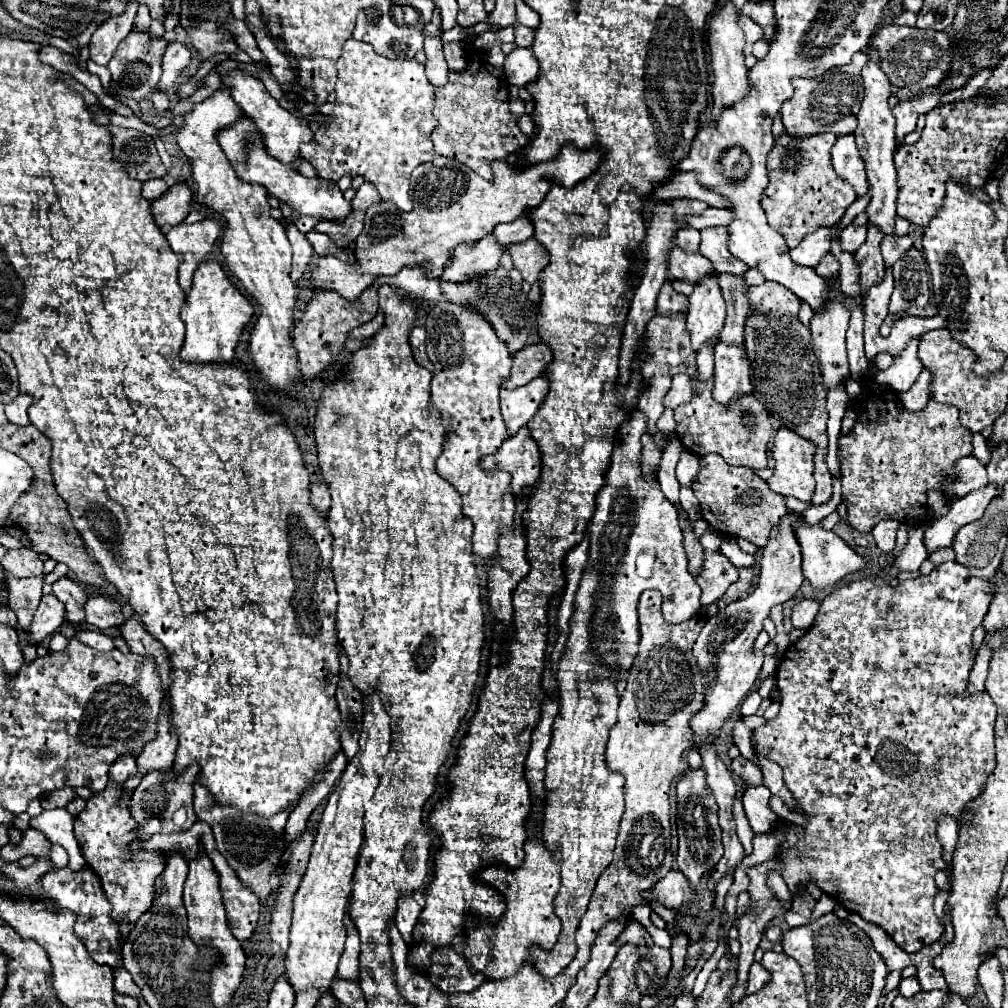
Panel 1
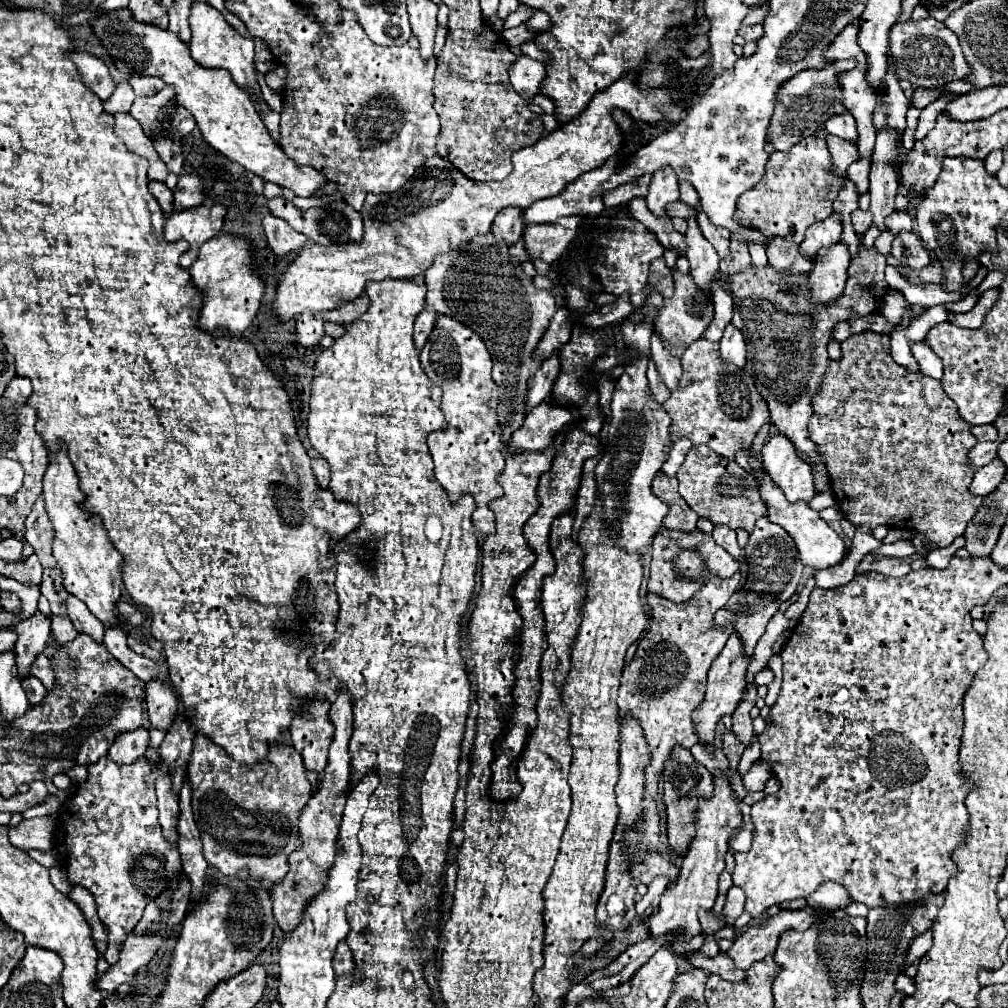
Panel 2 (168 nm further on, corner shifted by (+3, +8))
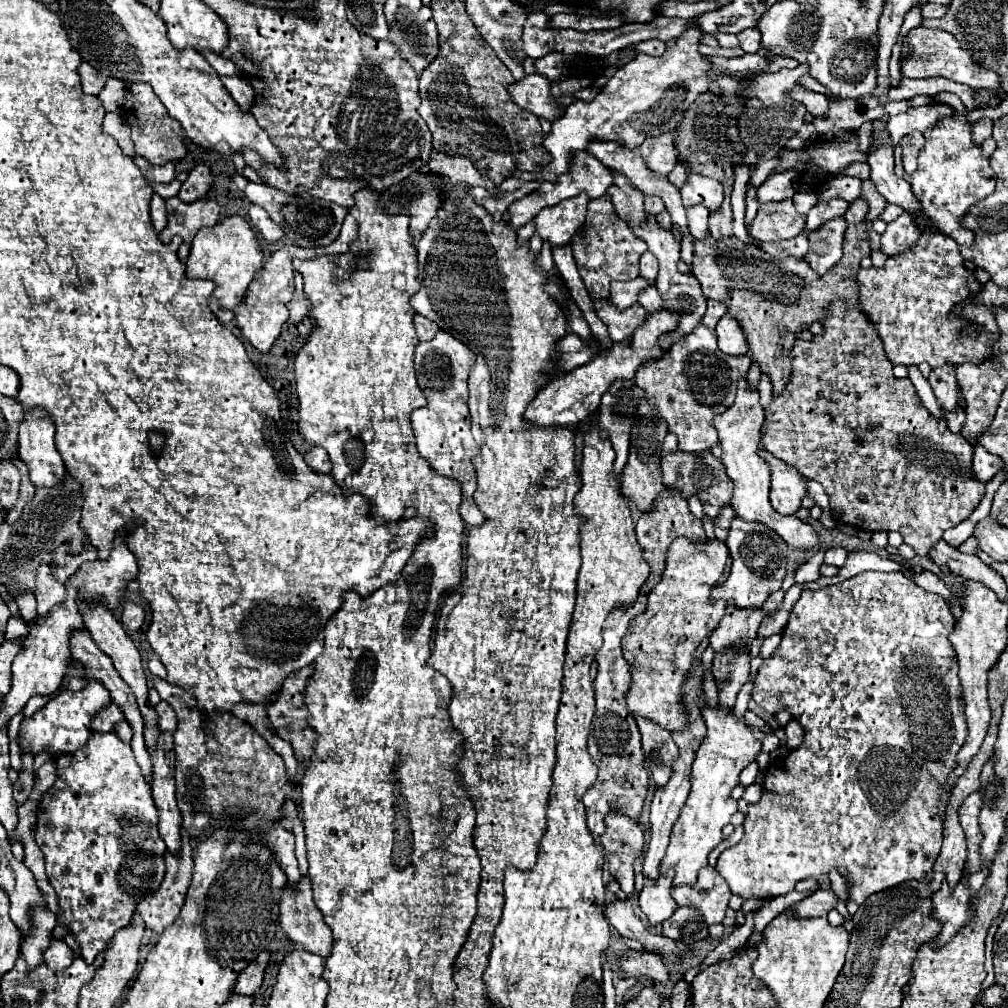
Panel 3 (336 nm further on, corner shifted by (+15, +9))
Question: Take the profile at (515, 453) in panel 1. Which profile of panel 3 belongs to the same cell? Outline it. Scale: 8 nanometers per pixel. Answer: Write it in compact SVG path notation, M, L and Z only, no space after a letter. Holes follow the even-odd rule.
M649 313L645 327L639 327L633 333L631 343L615 343L613 351L599 351L589 363L551 379L529 403L523 415L525 423L535 427L565 427L573 431L573 427L577 427L579 421L585 421L591 413L597 411L609 383L613 383L615 379L633 379L641 363L649 359L659 359L663 355L663 349L657 345L657 337L667 331L673 331L673 327L677 327L675 313Z

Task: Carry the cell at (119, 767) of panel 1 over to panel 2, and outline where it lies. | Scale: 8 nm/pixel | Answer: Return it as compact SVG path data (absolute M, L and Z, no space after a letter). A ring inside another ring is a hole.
M137 728L133 732L117 734L117 740L109 746L109 758L117 764L131 764L133 760L145 754L149 742L149 732L145 728Z

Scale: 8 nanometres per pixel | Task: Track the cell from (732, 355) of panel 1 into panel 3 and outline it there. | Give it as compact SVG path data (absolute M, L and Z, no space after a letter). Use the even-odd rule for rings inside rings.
M723 315L715 327L717 331L717 347L727 355L745 355L745 335L741 335L741 327L737 327L735 319Z

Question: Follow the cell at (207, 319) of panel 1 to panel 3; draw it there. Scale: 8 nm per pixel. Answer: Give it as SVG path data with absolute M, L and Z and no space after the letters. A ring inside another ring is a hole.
M233 215L223 223L217 223L209 229L207 227L201 229L195 235L191 243L191 255L187 259L187 277L209 279L215 283L215 291L209 297L209 309L221 323L231 323L235 319L233 309L239 303L243 303L249 283L257 277L261 267L263 267L263 253L251 225L243 217Z

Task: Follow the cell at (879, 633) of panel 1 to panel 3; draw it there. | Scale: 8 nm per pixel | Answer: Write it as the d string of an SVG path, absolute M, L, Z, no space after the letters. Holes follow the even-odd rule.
M865 571L861 575L855 575L843 583L829 585L817 591L805 589L799 597L799 601L793 605L789 623L783 631L783 639L773 653L771 659L767 659L757 673L757 679L753 683L753 701L767 713L781 713L789 711L793 719L797 719L805 731L801 747L793 749L783 759L775 759L767 771L763 781L763 795L757 803L749 803L747 817L743 823L745 835L743 839L727 847L719 859L717 859L717 871L727 881L731 893L737 893L743 901L757 897L761 901L773 899L777 895L785 895L795 889L795 883L807 877L819 879L821 875L829 875L831 871L845 869L845 883L847 883L847 895L857 905L865 903L869 893L885 891L889 887L895 887L905 881L921 881L931 883L933 879L933 865L941 851L943 841L943 827L941 817L937 815L937 787L945 781L945 775L953 769L953 759L957 751L961 749L961 743L965 741L967 727L965 727L965 715L961 715L961 687L957 677L957 653L949 641L949 635L955 629L955 617L951 613L949 601L945 601L937 593L929 593L915 585L911 579L907 579L901 571L897 573L877 573L877 571Z

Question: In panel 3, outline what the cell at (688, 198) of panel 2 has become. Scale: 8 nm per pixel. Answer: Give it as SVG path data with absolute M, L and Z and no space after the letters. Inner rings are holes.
M677 163L677 165L675 165L675 169L669 173L669 177L667 177L667 179L669 179L677 189L679 189L679 187L683 187L683 185L685 185L685 181L687 181L687 171L685 171L685 167L681 167L681 165Z

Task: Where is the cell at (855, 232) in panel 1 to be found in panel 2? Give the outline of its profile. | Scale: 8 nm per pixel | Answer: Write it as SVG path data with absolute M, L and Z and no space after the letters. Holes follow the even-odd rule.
M855 210L853 214L851 214L851 222L853 222L853 228L855 228L855 232L861 236L869 226L871 226L871 222L873 222L873 214L869 212L869 210Z

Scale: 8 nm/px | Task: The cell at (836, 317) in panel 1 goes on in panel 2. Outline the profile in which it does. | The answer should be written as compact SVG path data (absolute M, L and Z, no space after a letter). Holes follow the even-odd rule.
M843 242L821 248L817 252L815 268L809 274L809 290L813 302L831 302L841 298L847 280L849 260L851 256Z

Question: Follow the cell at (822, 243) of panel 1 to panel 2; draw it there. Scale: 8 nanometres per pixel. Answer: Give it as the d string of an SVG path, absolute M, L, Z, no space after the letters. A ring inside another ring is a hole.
M833 212L831 216L827 216L825 220L813 224L807 234L805 240L801 242L801 248L807 256L815 256L819 248L827 248L835 242L841 240L841 230L843 230L843 218L839 212Z

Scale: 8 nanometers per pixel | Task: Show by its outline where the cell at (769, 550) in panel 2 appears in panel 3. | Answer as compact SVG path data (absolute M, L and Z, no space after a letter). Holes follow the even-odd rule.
M733 517L731 521L731 531L727 537L727 547L733 559L731 565L731 575L729 579L715 587L711 591L711 597L723 599L729 605L735 605L737 609L751 609L751 607L759 607L761 603L767 601L767 597L775 591L781 589L783 577L787 573L787 553L789 547L785 545L785 541L771 531L769 527L761 525L761 523L749 523L741 517Z

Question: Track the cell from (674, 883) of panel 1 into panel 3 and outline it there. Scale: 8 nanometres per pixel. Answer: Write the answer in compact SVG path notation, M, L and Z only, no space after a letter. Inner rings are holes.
M609 815L605 825L607 831L601 835L601 843L605 847L607 869L621 889L631 895L631 887L635 885L633 863L643 849L643 831L625 815Z

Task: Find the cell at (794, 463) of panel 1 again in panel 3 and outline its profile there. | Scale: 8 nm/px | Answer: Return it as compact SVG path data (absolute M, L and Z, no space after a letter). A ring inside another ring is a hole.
M765 449L759 451L759 457L771 467L771 505L783 515L795 515L807 493L801 473Z

